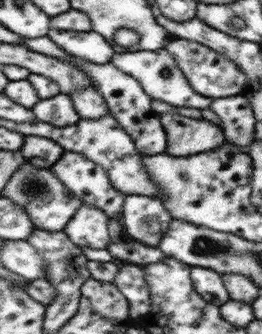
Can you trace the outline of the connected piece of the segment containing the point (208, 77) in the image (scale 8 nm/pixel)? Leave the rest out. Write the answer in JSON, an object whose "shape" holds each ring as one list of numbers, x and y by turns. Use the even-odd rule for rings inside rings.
{"shape":[[187,39,169,41,165,49,173,56,173,60,177,62,180,71,197,94,211,99,241,94,246,83,246,76,232,60,225,58,223,54,217,54,211,48,207,48,203,44,197,44,197,42,189,42]]}

